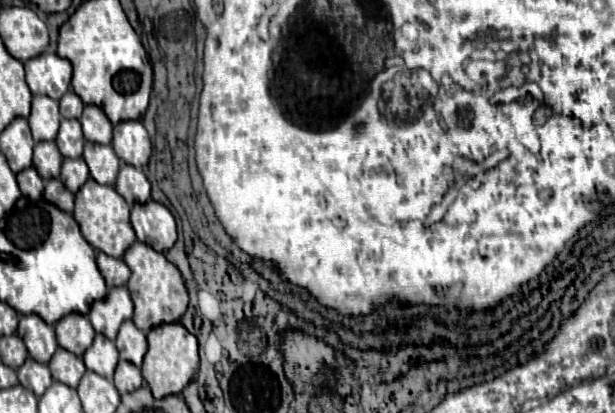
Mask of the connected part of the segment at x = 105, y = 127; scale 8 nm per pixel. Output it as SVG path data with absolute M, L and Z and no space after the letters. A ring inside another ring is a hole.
M96 105L84 107L84 115L82 115L80 123L82 123L86 141L102 143L102 145L112 143L112 123L108 121L108 117L102 109L96 109Z

